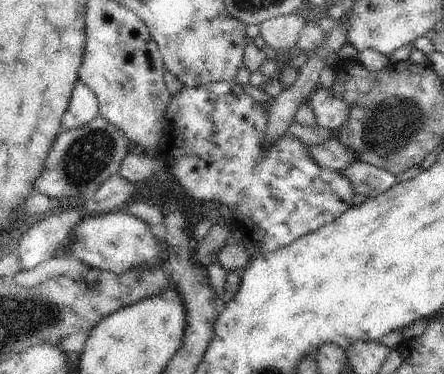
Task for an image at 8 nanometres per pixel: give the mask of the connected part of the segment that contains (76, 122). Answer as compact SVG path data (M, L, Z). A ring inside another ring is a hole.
M80 79L75 81L71 98L61 119L62 131L72 131L99 116L96 94Z

